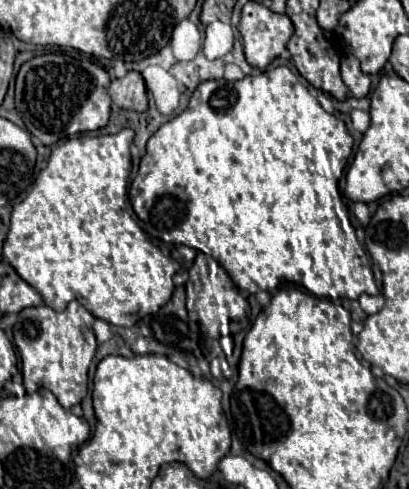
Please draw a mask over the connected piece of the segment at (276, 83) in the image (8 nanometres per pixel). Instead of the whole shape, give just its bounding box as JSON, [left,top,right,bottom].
[128,66,378,300]

